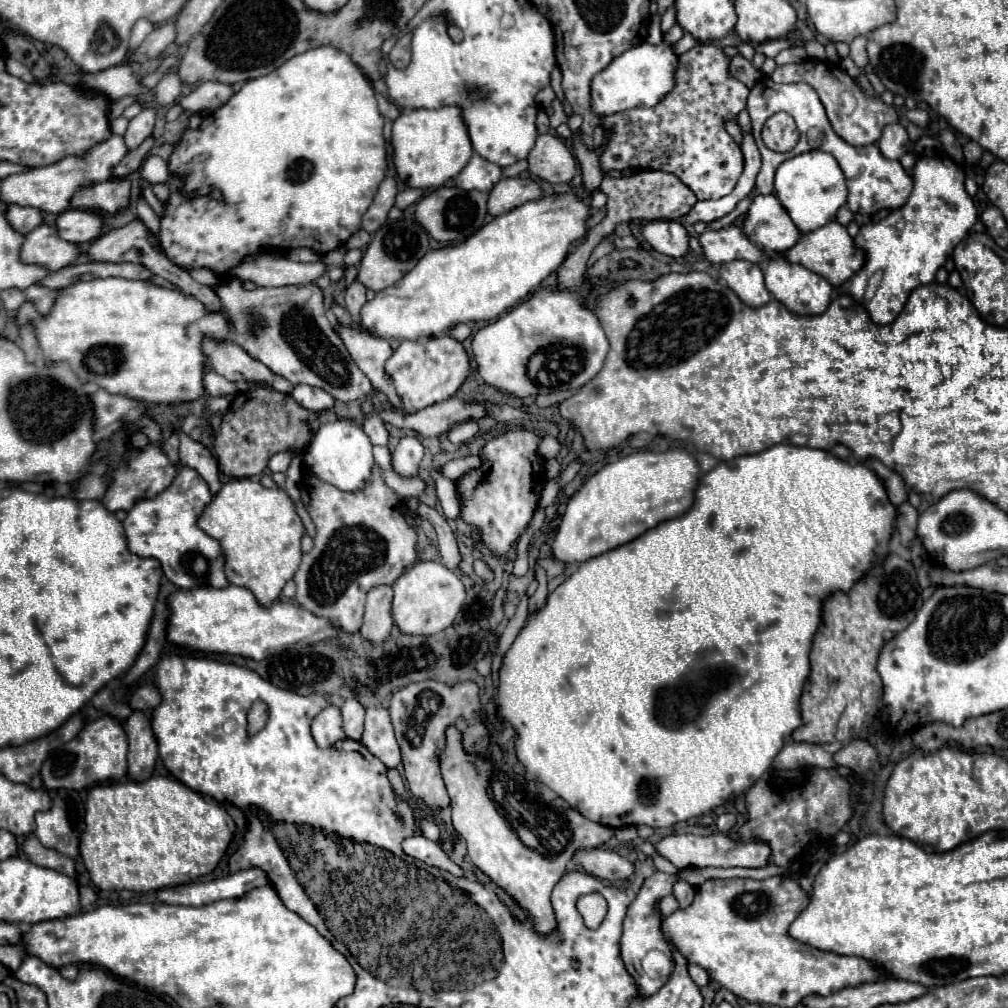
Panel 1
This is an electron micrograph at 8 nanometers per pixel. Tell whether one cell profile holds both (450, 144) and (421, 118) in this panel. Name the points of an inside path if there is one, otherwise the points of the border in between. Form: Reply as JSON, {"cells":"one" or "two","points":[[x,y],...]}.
{"cells":"one","points":[[452,124],[432,116]]}

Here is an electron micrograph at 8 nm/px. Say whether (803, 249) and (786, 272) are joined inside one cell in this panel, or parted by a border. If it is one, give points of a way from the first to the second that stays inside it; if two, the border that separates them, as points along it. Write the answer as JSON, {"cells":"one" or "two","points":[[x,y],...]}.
{"cells":"two","points":[[768,261],[776,258],[785,258],[791,263],[804,265],[807,269],[828,279],[828,282],[832,283],[835,289]]}

